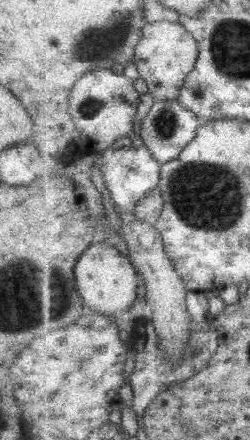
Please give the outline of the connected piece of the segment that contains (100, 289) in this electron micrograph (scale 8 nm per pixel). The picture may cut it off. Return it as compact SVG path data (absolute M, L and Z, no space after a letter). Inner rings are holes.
M96 240L85 251L77 263L75 273L77 290L79 290L84 304L89 306L90 310L110 318L115 313L131 309L135 304L135 299L142 294L137 288L141 278L132 260L121 255L117 247L113 247L105 240Z

